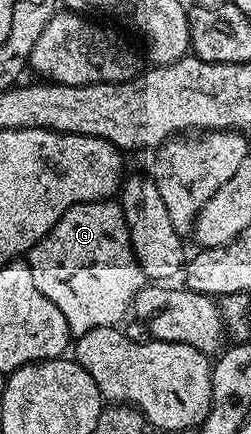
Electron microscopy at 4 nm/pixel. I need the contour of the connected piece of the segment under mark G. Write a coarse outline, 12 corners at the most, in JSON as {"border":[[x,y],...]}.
{"border":[[121,203],[69,208],[30,249],[74,338],[147,283]]}

